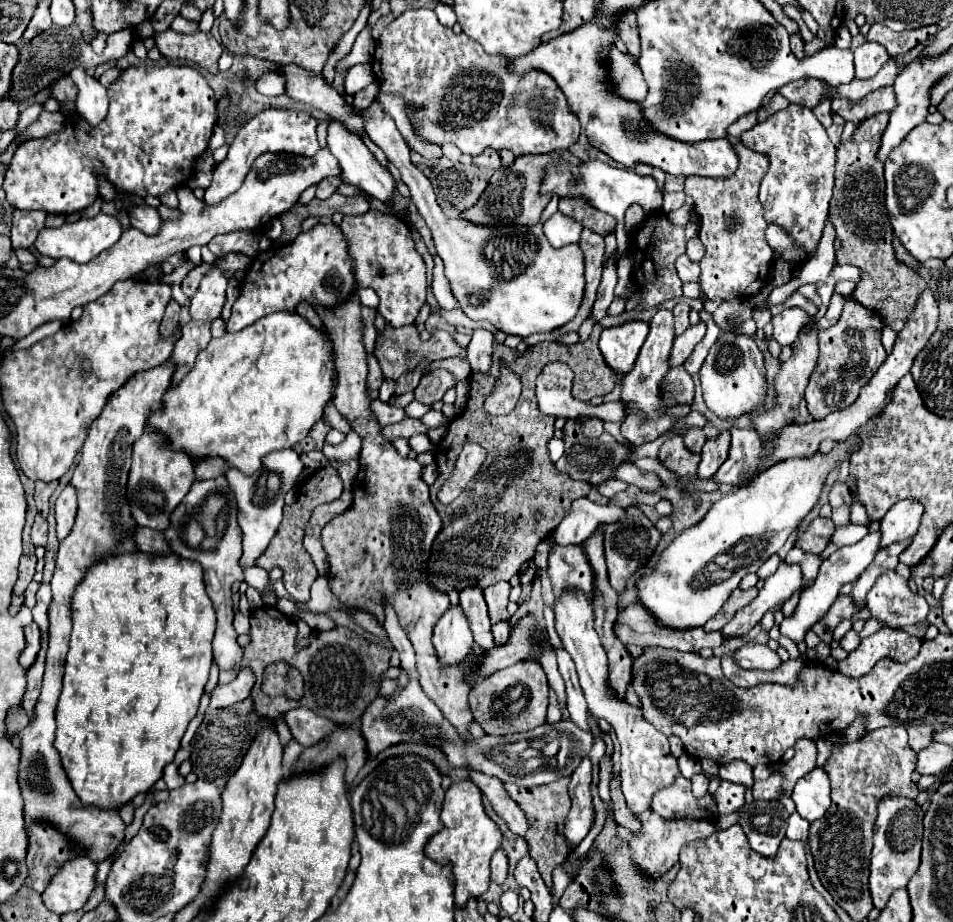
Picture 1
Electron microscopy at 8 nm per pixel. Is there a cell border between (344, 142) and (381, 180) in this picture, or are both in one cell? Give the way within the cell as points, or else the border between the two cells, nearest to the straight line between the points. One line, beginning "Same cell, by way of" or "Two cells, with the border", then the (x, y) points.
Same cell, by way of (364, 163)

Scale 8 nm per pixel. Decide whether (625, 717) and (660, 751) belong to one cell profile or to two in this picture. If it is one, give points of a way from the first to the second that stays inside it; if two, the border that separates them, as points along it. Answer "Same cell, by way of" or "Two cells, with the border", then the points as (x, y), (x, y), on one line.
Same cell, by way of (631, 738), (652, 753)

